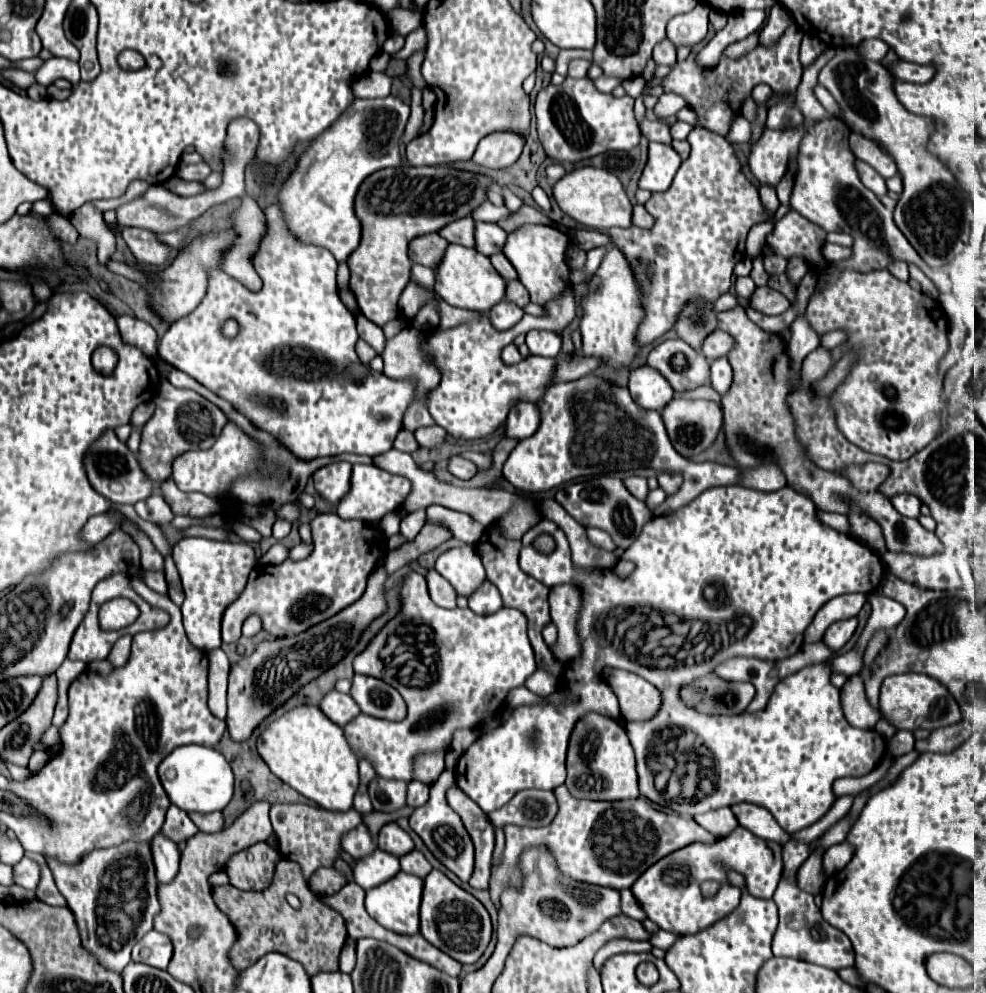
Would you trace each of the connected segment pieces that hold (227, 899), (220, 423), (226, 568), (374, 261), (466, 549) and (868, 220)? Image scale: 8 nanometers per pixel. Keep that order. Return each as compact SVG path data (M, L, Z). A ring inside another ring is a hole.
M281 859L275 867L273 883L263 891L241 891L233 885L221 885L213 887L213 899L237 931L237 941L233 949L229 949L229 959L235 969L245 969L269 951L277 951L299 961L309 975L317 975L321 971L337 971L337 957L347 937L345 921L341 921L341 915L333 913L333 909L319 901L317 893L313 893L301 877L297 863ZM287 893L299 897L299 909L287 905Z
M163 381L155 399L155 413L141 429L139 467L153 483L163 483L171 477L171 463L185 451L207 449L221 435L227 417L211 401L189 389L177 389L169 381Z
M189 537L175 545L173 555L185 594L181 609L187 637L195 647L201 647L201 651L217 649L221 647L223 611L241 595L247 577L255 565L255 553L247 543L227 543L203 537Z
M401 165L397 169L381 169L371 173L359 187L355 195L355 215L361 221L361 243L349 255L347 265L351 271L349 279L349 289L353 291L359 311L373 321L375 325L383 327L387 321L397 317L397 301L399 295L403 293L405 285L409 283L411 277L411 261L407 257L407 245L411 239L439 231L451 221L457 221L461 217L467 217L477 205L481 205L487 197L485 191L491 185L491 181L485 175L475 175L467 171L459 171L453 167L409 167Z
M471 545L455 547L439 555L435 569L441 577L445 577L457 595L471 595L483 581L485 569L479 553Z
M821 119L809 125L809 131L805 133L805 139L799 145L795 185L789 199L791 209L807 217L811 223L817 223L825 231L843 231L855 239L853 257L843 263L837 263L839 269L849 267L867 273L885 269L891 261L903 259L915 263L935 283L939 293L945 293L945 289L951 287L949 277L941 269L929 267L919 257L919 253L911 247L905 235L897 229L891 211L887 211L885 205L875 197L875 193L861 183L859 173L855 169L855 155L849 149L847 137L849 129L843 121Z

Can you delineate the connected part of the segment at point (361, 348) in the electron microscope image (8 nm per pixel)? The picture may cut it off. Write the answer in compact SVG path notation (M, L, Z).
M359 339L357 341L357 345L355 345L355 351L357 351L357 355L359 355L359 359L365 363L365 365L369 365L369 361L377 355L377 351L369 345L369 343L365 343L363 339Z

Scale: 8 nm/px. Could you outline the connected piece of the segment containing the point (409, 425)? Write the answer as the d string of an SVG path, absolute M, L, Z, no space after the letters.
M413 403L413 405L407 409L407 413L405 413L403 425L405 425L407 431L413 433L413 431L417 431L419 427L431 427L431 425L435 425L435 421L433 421L433 417L429 415L429 411L425 409L425 405Z

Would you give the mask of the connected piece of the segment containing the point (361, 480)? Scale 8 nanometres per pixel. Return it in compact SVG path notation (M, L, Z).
M353 465L351 491L337 505L341 519L359 519L359 521L379 521L385 513L399 509L407 495L411 493L411 481L401 475L391 475L375 465Z

